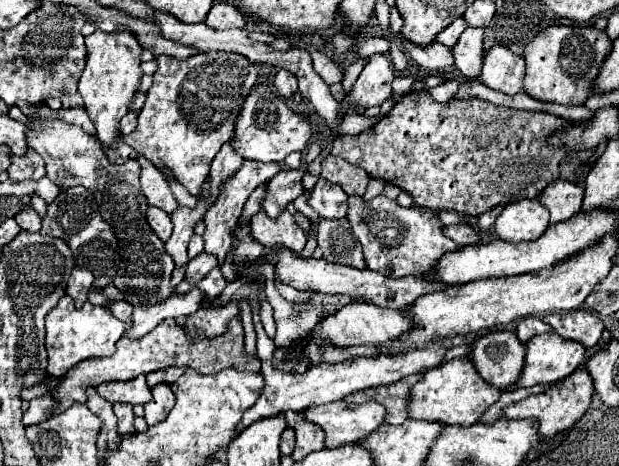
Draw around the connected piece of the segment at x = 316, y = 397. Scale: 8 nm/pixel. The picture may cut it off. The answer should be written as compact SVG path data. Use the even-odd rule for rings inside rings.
M257 281L247 283L251 287L253 294L252 317L254 329L256 332L256 348L257 357L261 361L261 373L265 375L265 389L261 391L261 397L257 399L257 403L245 411L241 425L237 431L243 431L247 425L251 425L257 419L263 417L271 417L277 413L285 413L285 411L303 411L309 407L317 407L317 405L325 405L329 401L339 401L345 399L349 393L361 391L361 389L369 389L369 387L377 387L377 385L391 385L403 377L409 377L413 373L437 367L443 363L447 347L443 343L431 343L425 349L413 349L413 351L405 351L405 353L379 353L375 357L355 357L355 359L347 359L341 363L319 363L309 367L305 373L283 373L273 369L272 358L276 349L273 340L270 339L259 316L260 308L256 295L259 291ZM273 375L273 377L269 377Z

